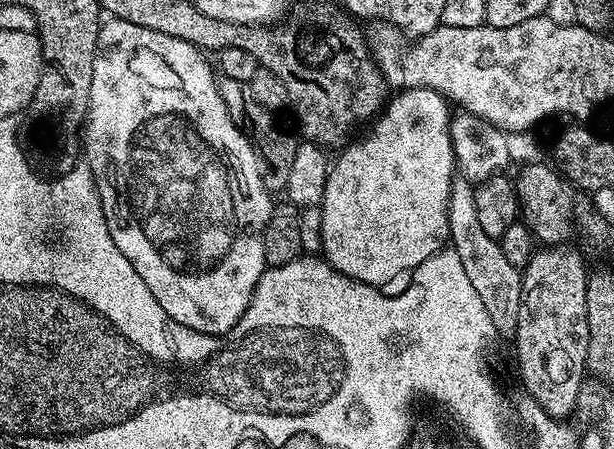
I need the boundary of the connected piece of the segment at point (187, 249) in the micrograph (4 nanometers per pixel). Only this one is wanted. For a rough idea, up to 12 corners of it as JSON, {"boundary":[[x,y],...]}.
{"boundary":[[101,23],[90,167],[168,316],[225,336],[272,201],[199,47]]}

